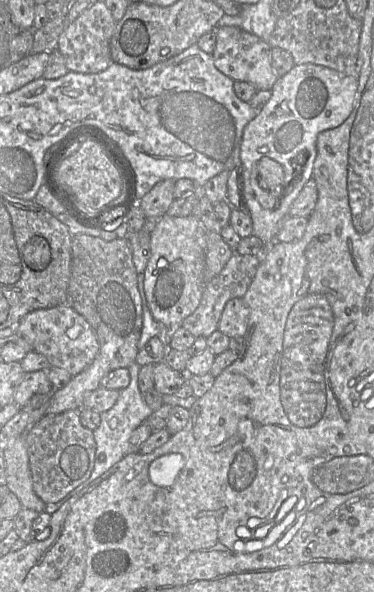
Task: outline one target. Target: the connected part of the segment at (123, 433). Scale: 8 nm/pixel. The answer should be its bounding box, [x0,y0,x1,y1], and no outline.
[89,363,153,479]

